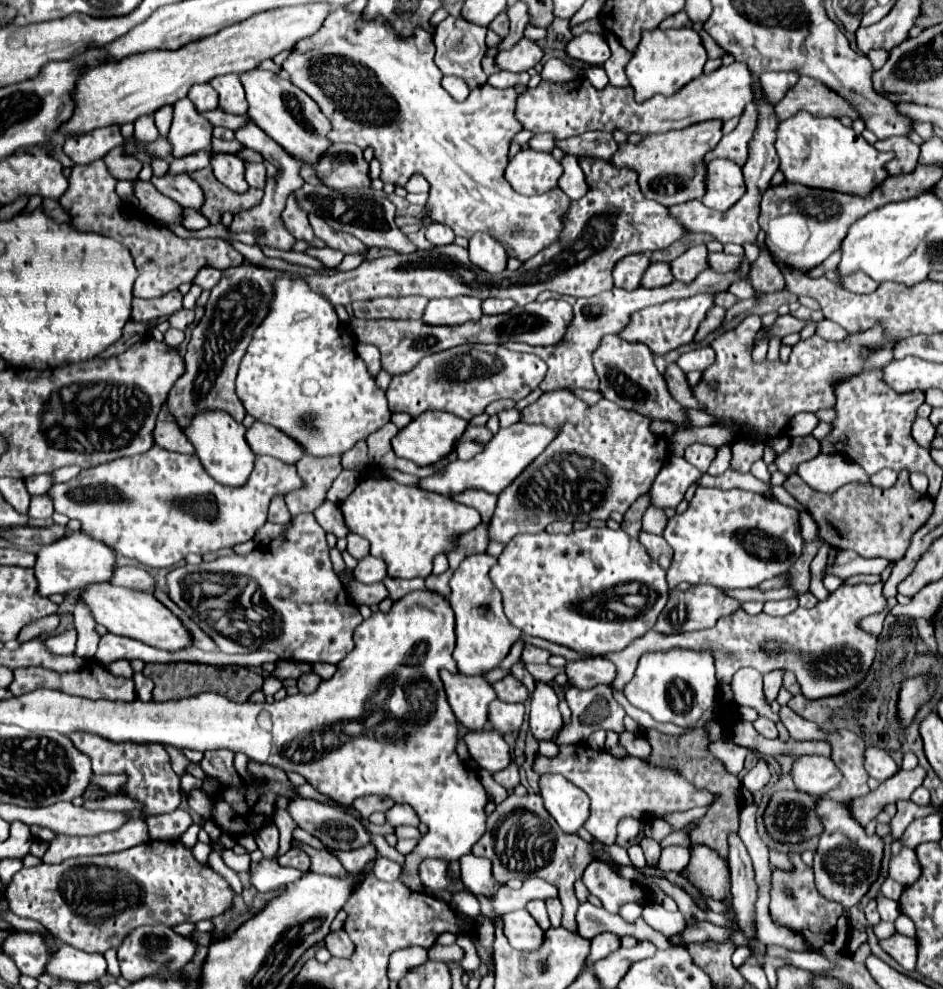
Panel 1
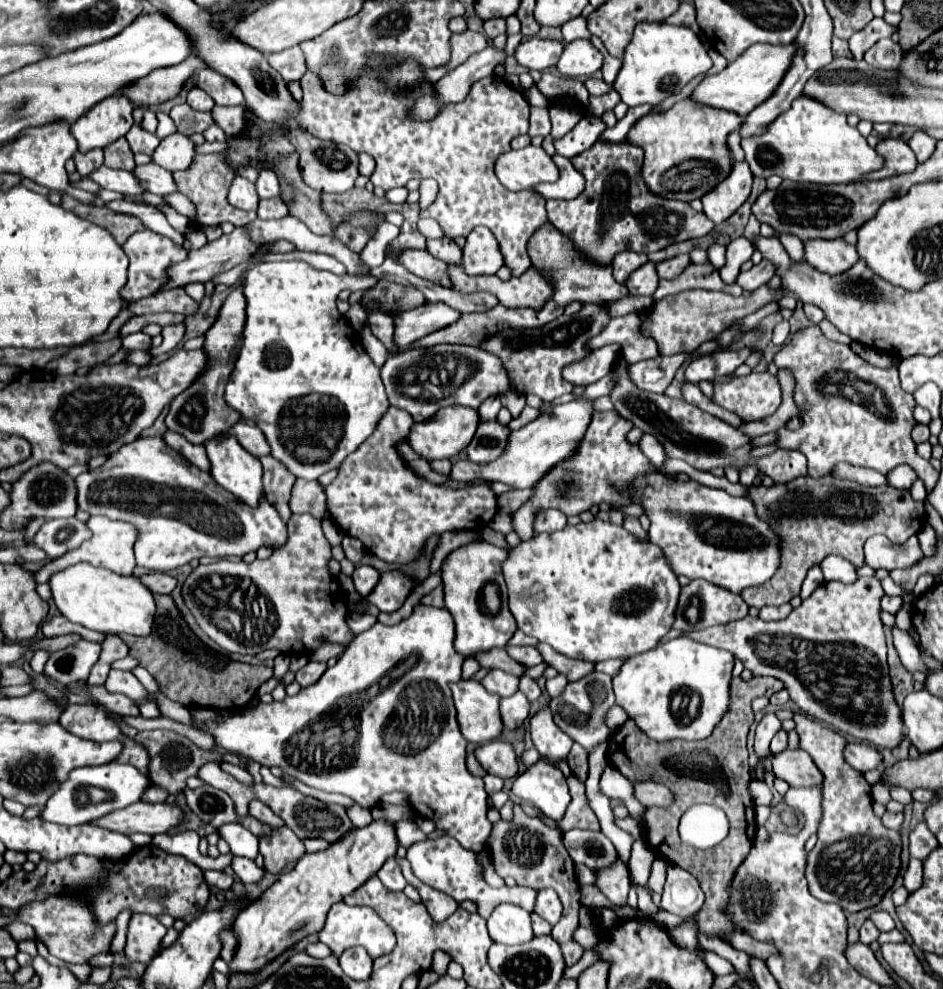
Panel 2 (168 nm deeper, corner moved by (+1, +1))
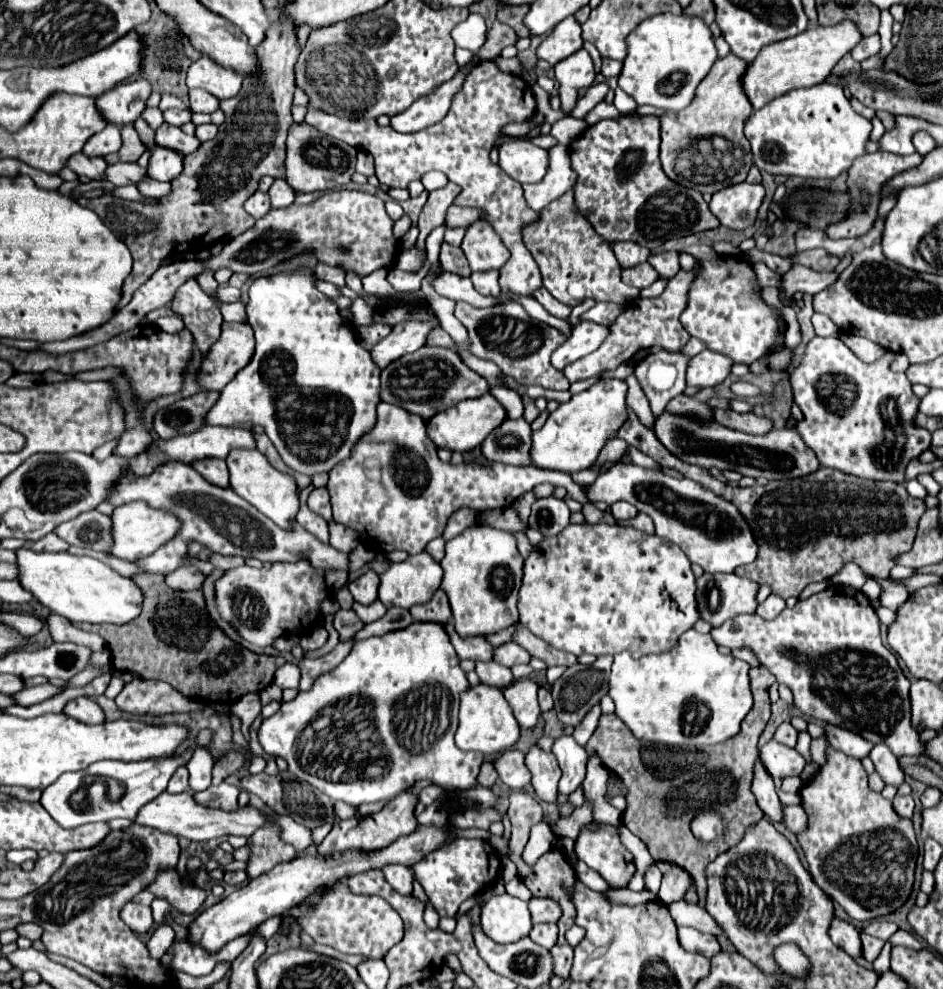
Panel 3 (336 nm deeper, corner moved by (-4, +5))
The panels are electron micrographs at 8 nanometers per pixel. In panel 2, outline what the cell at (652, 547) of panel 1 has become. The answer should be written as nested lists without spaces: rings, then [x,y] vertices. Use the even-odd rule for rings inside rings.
[[[625,516],[623,528],[629,530],[629,532],[633,532],[637,538],[645,538],[647,536],[647,532],[641,528],[641,524],[639,524],[639,520],[635,516]]]

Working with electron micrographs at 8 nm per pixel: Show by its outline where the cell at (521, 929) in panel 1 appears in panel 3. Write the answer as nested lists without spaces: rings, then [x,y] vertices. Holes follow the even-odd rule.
[[[510,894],[492,896],[482,906],[480,924],[482,924],[484,934],[500,944],[516,942],[528,936],[532,930],[528,904]]]

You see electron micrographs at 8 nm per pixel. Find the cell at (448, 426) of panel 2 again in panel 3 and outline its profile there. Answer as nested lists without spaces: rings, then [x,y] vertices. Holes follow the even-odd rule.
[[[484,394],[472,400],[462,400],[458,402],[458,406],[438,412],[426,424],[426,434],[438,448],[448,448],[452,452],[466,452],[480,446],[482,438],[486,438],[486,434],[490,434],[490,430],[494,430],[494,426],[498,426],[502,418],[506,418],[506,412],[500,406],[500,402],[492,394]]]

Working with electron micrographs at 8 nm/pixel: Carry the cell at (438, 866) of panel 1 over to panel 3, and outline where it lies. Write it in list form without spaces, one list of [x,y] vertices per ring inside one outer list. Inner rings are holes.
[[[458,838],[454,842],[446,842],[434,852],[428,852],[420,862],[414,866],[418,882],[424,886],[426,896],[434,904],[440,916],[454,916],[460,904],[476,894],[478,890],[492,884],[500,872],[500,860],[494,848],[486,840],[466,840]]]

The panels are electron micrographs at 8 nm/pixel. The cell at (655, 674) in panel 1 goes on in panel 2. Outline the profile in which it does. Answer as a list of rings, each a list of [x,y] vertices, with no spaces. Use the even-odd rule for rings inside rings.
[[[677,638],[659,644],[657,648],[631,656],[623,660],[619,672],[613,676],[613,692],[615,704],[621,706],[627,716],[653,740],[669,742],[669,740],[701,740],[709,738],[713,726],[721,722],[721,718],[729,710],[729,690],[731,690],[731,672],[733,672],[733,654],[721,648],[713,648],[707,644],[699,644],[691,638]]]

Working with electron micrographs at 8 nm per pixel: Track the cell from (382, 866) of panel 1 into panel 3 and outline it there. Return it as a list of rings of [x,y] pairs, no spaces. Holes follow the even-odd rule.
[[[388,864],[382,868],[386,882],[400,894],[412,894],[412,874],[408,866]]]

